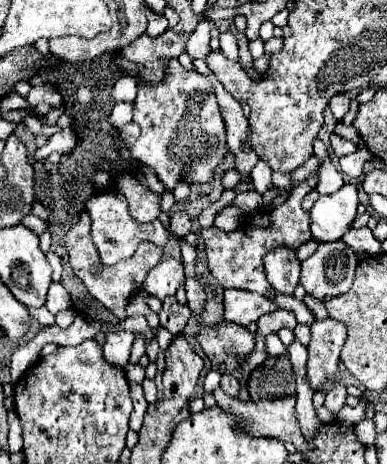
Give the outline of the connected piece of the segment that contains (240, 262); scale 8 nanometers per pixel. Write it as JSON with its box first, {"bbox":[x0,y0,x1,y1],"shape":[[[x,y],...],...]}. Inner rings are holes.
{"bbox":[202,180,314,294],"shape":[[[304,180],[302,184],[296,186],[296,190],[288,196],[288,200],[272,210],[272,228],[262,230],[256,226],[250,226],[250,222],[244,222],[238,230],[234,232],[224,232],[216,226],[202,230],[202,240],[206,244],[206,256],[208,256],[208,266],[212,276],[224,286],[224,288],[238,288],[238,290],[250,290],[258,294],[266,294],[272,290],[266,282],[266,272],[262,266],[262,256],[268,250],[274,248],[298,248],[304,242],[310,240],[310,214],[302,210],[300,202],[302,198],[312,190],[314,186]]]}

